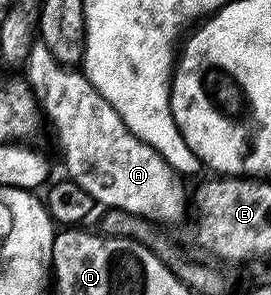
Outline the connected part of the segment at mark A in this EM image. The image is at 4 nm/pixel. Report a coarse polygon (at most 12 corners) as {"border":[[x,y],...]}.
{"border":[[33,41],[26,81],[67,177],[149,223],[185,179],[79,69]]}

